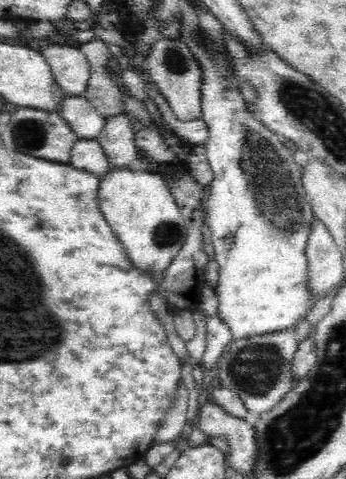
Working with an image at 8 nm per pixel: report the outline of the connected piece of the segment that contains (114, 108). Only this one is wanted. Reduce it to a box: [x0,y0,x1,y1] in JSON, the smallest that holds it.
[78,36,124,118]

